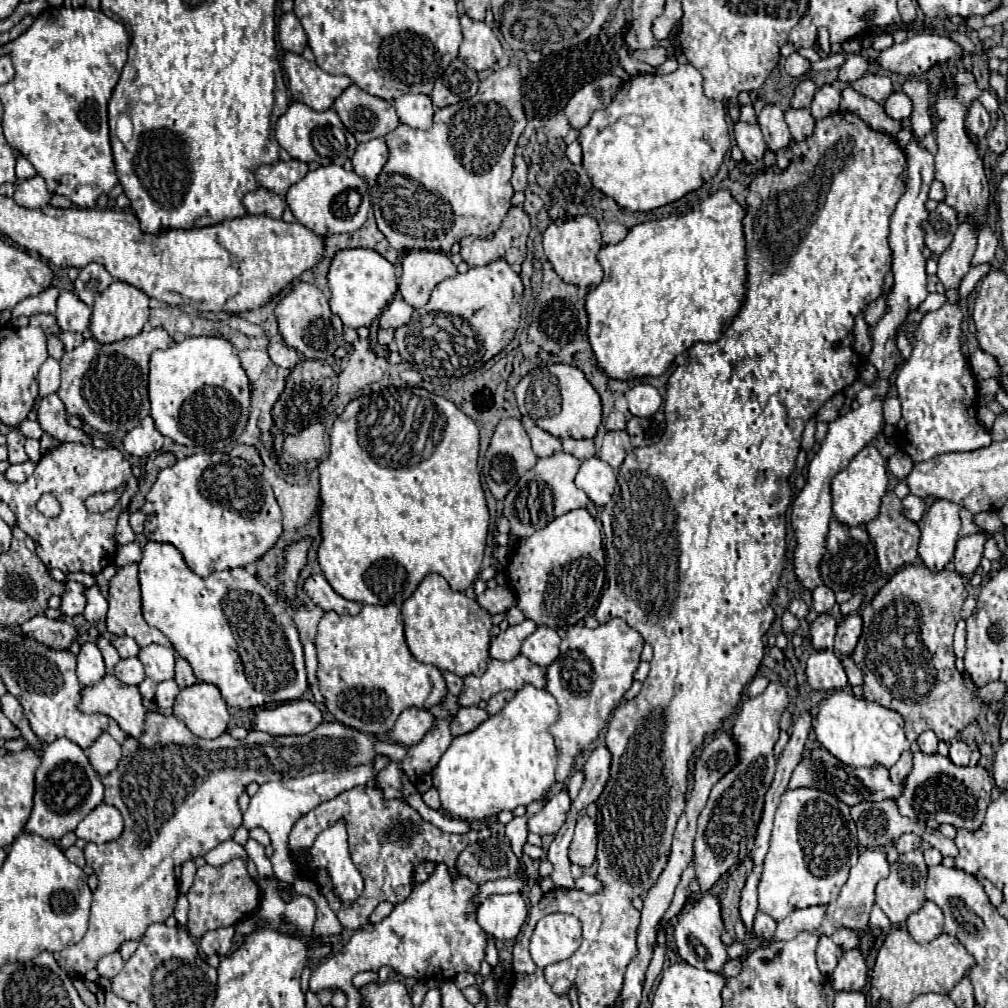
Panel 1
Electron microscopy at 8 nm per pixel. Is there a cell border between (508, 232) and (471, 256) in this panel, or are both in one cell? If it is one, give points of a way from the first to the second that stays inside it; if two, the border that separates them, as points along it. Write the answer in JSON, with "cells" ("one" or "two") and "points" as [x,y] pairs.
{"cells":"one","points":[[481,257]]}

